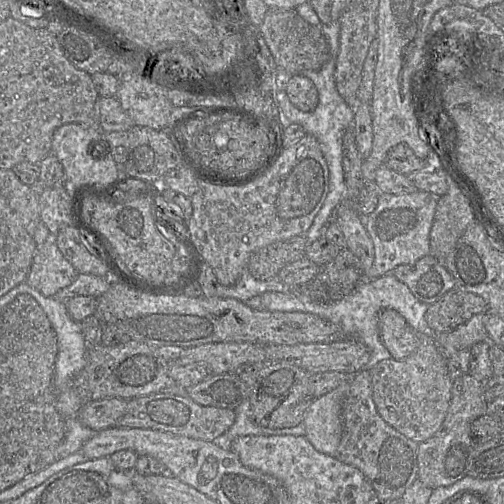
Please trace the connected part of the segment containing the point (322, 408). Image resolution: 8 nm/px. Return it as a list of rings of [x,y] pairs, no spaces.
[[[349,381],[329,393],[314,399],[307,408],[304,420],[305,437],[319,452],[334,456],[342,435],[342,403]]]

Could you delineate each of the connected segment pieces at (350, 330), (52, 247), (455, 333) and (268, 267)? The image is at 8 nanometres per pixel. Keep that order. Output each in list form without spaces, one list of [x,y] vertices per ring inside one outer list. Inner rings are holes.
[[[393,272],[372,280],[364,279],[352,293],[337,301],[320,301],[301,292],[302,290],[267,291],[261,295],[262,307],[270,311],[309,312],[340,326],[346,339],[360,342],[369,348],[370,359],[362,370],[371,370],[380,361],[392,358],[379,335],[378,312],[381,309],[394,309],[412,328],[421,333],[430,333],[425,318],[430,305],[418,300],[409,287],[397,279]]]
[[[54,236],[37,246],[25,283],[45,297],[53,297],[79,275],[60,252]]]
[[[476,314],[449,333],[434,334],[445,359],[459,350],[470,349],[476,343],[488,341],[484,317],[485,314]]]
[[[301,234],[260,248],[250,255],[247,270],[259,280],[277,277],[283,267],[305,255],[306,246],[307,236]]]

